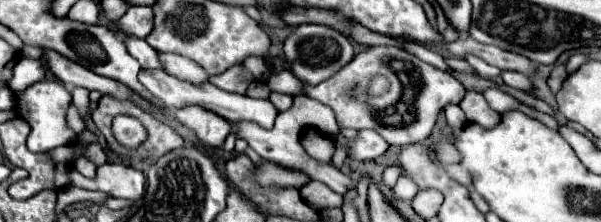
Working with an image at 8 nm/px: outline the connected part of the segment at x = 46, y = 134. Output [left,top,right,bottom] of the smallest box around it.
[16,79,76,153]

